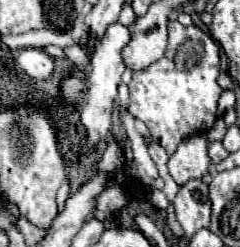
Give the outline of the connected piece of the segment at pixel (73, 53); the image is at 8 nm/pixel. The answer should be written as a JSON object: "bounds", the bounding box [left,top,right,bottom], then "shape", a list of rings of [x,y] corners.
{"bounds":[63,44,90,67],"shape":[[[78,44],[63,49],[66,57],[78,67],[84,67],[90,63],[90,57],[87,50],[81,48]]]}

